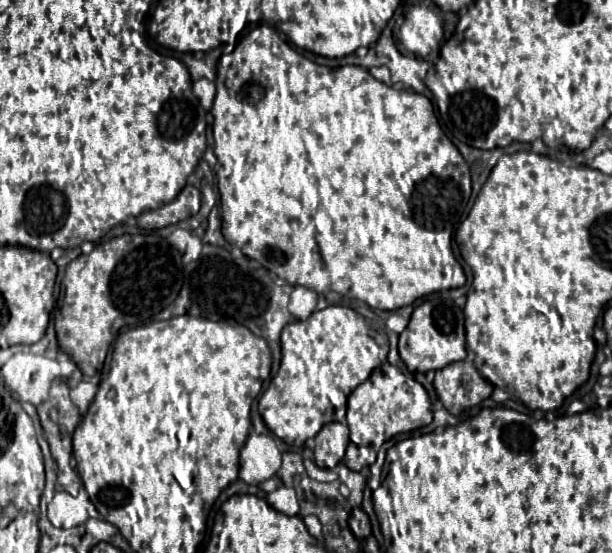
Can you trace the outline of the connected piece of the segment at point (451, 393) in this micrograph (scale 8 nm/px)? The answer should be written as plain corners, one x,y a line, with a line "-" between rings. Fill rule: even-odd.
454,362
436,372
434,388
438,392
444,408
458,416
462,410
478,406
482,400
490,398
494,386
478,374
472,362

